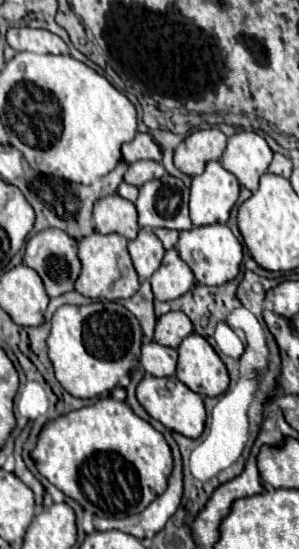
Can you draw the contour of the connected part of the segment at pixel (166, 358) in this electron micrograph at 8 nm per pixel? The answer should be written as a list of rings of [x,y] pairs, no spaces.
[[[156,342],[142,346],[140,362],[142,362],[144,370],[152,376],[158,376],[158,378],[174,376],[176,374],[176,360],[178,360],[178,354],[174,348],[166,348]]]

